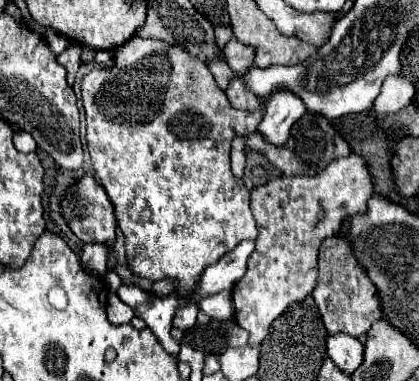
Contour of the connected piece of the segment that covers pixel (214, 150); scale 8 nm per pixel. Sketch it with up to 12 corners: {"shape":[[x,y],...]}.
{"shape":[[131,38],[81,82],[135,276],[195,292],[257,238],[235,110],[203,60]]}

